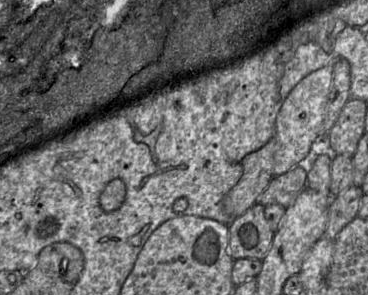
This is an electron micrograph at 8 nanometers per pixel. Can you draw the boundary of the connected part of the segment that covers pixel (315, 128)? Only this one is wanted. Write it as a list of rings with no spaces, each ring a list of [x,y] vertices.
[[[328,64],[304,77],[284,100],[275,121],[274,176],[282,175],[298,166],[311,151],[318,151],[320,146],[324,146],[322,125],[332,77],[333,64]]]

